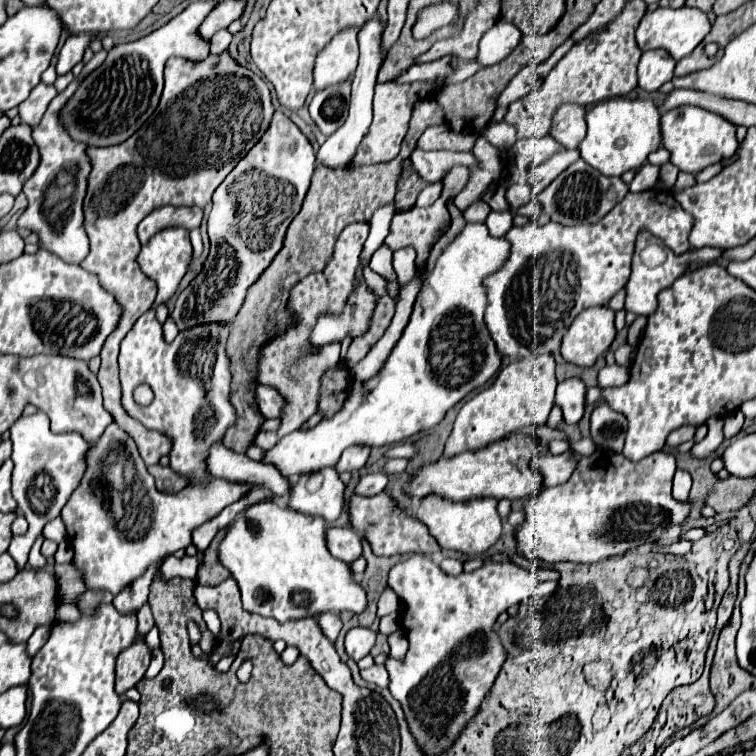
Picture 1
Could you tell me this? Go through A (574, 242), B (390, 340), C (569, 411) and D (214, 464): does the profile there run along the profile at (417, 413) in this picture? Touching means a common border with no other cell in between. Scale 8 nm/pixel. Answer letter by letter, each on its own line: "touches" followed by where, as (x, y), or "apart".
A: touches (486, 298)
B: touches (397, 340)
C: apart
D: touches (278, 470)

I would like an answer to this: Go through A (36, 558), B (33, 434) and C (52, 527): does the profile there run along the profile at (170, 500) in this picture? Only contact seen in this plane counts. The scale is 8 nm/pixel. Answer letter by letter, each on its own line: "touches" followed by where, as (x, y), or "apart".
A: apart
B: touches (79, 481)
C: touches (65, 527)

